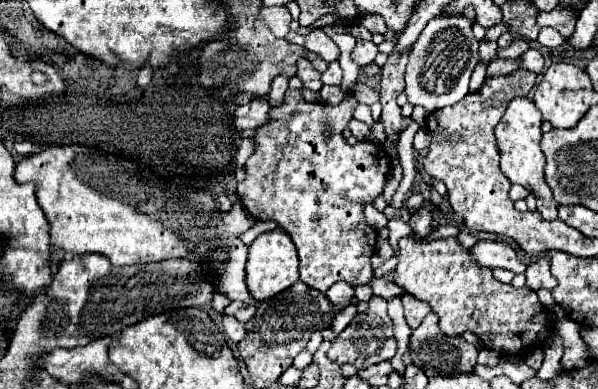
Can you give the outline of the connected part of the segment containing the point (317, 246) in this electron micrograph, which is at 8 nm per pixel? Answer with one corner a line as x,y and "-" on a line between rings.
289,89
287,91
287,99
285,103
279,107
279,109
273,109
271,111
271,121
263,127
257,129
257,135
255,135
255,153
249,157
245,169
247,169
247,177
243,179
243,183
237,185
237,195
243,203
243,207
249,211
249,215
253,219
259,219
259,221
275,221
295,243
297,251
299,251
299,273
301,273
301,281
321,293
325,293
333,283
337,281
347,281
351,287
357,287
357,285
367,285
373,277
373,267
371,267
371,255
375,253
375,243
377,243
377,231
373,227
369,227
365,223
365,217
363,217
363,207
367,201
373,201
377,195
383,193
383,187
387,183
387,173
391,169
391,157
379,149
377,145
373,143
357,143
355,147
349,145
343,137
343,129
347,127
347,123
353,119
353,111
357,107
357,99
349,93
345,95
345,99
339,103
339,105
325,105
325,103
309,103
303,99
301,91
299,89

